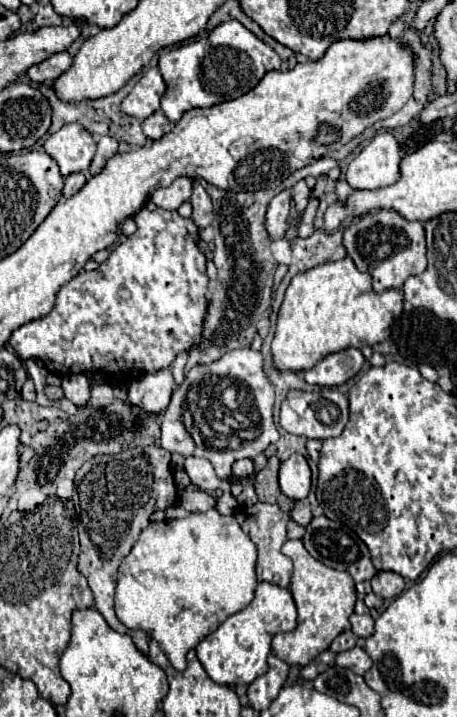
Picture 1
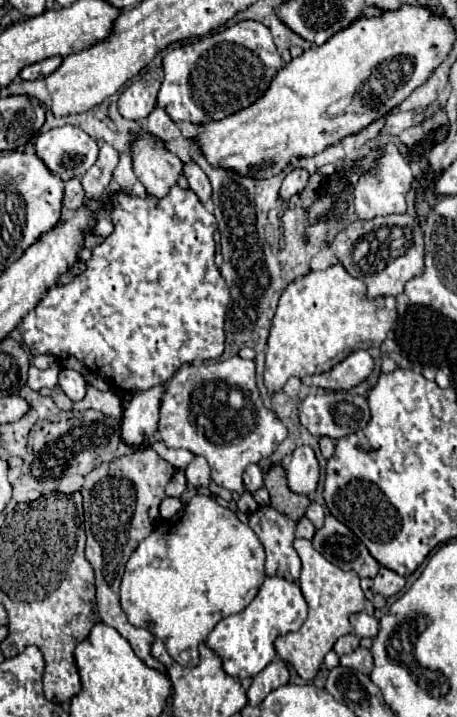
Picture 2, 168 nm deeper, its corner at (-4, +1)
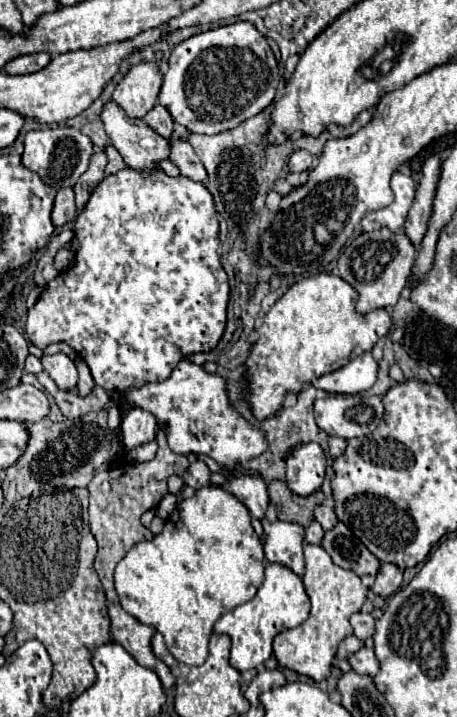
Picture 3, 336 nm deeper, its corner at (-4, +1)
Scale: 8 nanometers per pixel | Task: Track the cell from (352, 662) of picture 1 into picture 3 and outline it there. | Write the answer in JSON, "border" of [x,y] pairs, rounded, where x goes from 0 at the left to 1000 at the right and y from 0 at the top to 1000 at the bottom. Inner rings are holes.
{"border":[[[788,904],[779,912],[770,912],[766,918],[766,926],[770,926],[770,934],[779,934],[783,940],[796,940],[796,943],[810,943],[816,948],[827,934],[832,934],[832,926],[827,926],[827,918],[818,912],[814,904]]]}

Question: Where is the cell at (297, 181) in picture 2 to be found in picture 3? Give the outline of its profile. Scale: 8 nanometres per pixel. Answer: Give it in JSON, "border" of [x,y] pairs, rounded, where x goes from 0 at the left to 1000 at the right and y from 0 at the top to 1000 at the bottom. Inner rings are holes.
{"border":[[[648,209],[630,223],[630,234],[635,240],[670,240],[683,232],[683,223],[687,218],[674,209]]]}

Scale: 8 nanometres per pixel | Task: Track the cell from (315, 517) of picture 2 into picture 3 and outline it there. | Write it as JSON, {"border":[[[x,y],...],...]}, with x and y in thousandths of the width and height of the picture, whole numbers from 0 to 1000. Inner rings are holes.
{"border":[[[700,703],[700,706],[687,711],[687,720],[691,720],[691,725],[705,731],[709,739],[722,739],[722,736],[731,736],[731,734],[740,731],[740,722],[735,722],[731,709],[718,709],[718,706],[709,706],[709,703]]]}

